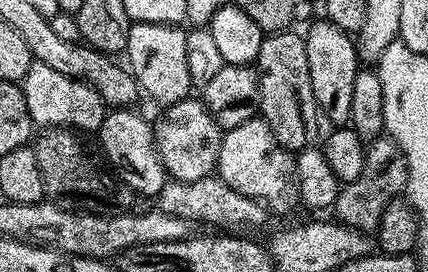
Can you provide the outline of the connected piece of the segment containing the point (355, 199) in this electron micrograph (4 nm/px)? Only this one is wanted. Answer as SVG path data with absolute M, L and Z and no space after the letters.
M382 135L366 148L363 171L359 179L342 184L337 193L335 206L336 220L342 225L350 225L352 229L362 231L376 230L379 219L383 215L383 207L391 203L391 199L402 196L405 193L405 184L409 178L407 159L403 151L388 136Z

